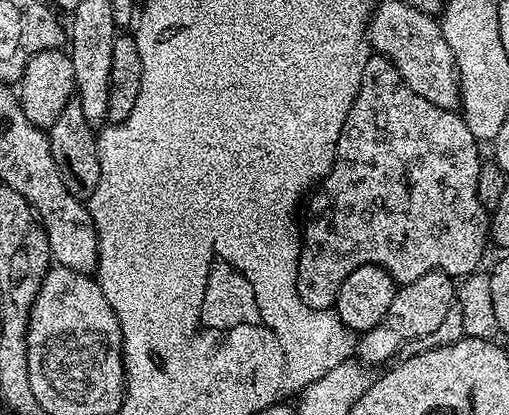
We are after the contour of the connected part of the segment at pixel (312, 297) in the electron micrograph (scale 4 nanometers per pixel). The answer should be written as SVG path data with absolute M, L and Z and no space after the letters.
M379 54L369 55L366 70L362 70L354 106L350 106L350 114L344 123L344 133L338 138L336 161L307 201L308 217L305 220L303 217L302 220L302 247L298 262L298 294L302 302L306 302L306 306L311 308L332 308L342 282L346 282L346 278L350 278L350 274L354 274L358 266L367 264L382 266L400 286L422 278L422 274L427 272L445 272L453 278L463 278L477 271L481 267L480 259L484 256L484 247L489 247L490 244L490 212L478 198L478 170L482 163L480 148L481 145L474 134L470 134L468 123L459 111L439 108L434 106L434 102L426 102L426 98L418 98L418 94L414 94L414 90L410 90L410 86L402 82L398 70L387 58Z

